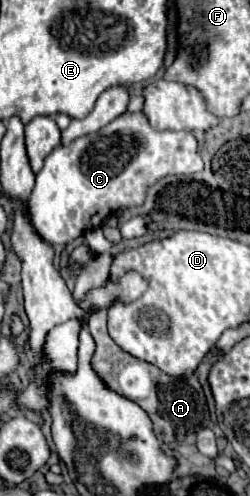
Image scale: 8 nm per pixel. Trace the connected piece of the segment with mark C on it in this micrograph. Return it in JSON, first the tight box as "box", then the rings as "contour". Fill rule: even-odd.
{"box":[27,112,201,244],"contour":[[[125,112],[99,132],[51,150],[27,202],[31,224],[49,244],[69,244],[85,230],[101,226],[115,210],[143,204],[143,196],[155,180],[201,170],[199,140],[191,132],[159,132],[149,126],[143,112]]]}

